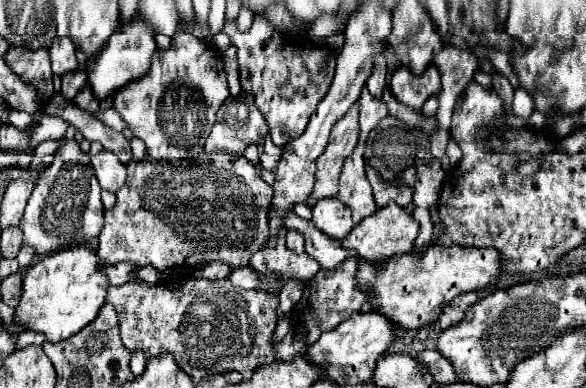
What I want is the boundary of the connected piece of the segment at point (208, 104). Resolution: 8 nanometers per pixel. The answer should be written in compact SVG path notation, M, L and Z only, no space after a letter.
M179 30L171 38L171 48L157 50L157 54L153 54L149 72L153 72L153 70L157 72L157 76L161 74L159 70L163 70L165 80L161 78L161 82L149 82L149 74L145 74L141 80L135 80L135 82L141 82L141 86L133 86L133 82L125 84L123 88L119 88L115 92L113 108L129 124L133 134L145 142L147 154L153 160L201 158L205 138L209 136L209 130L215 122L215 112L223 104L223 100L229 96L229 88L227 88L227 80L225 80L225 72L223 72L223 58L219 54L215 54L203 40L195 38L193 34L189 34L185 30Z

